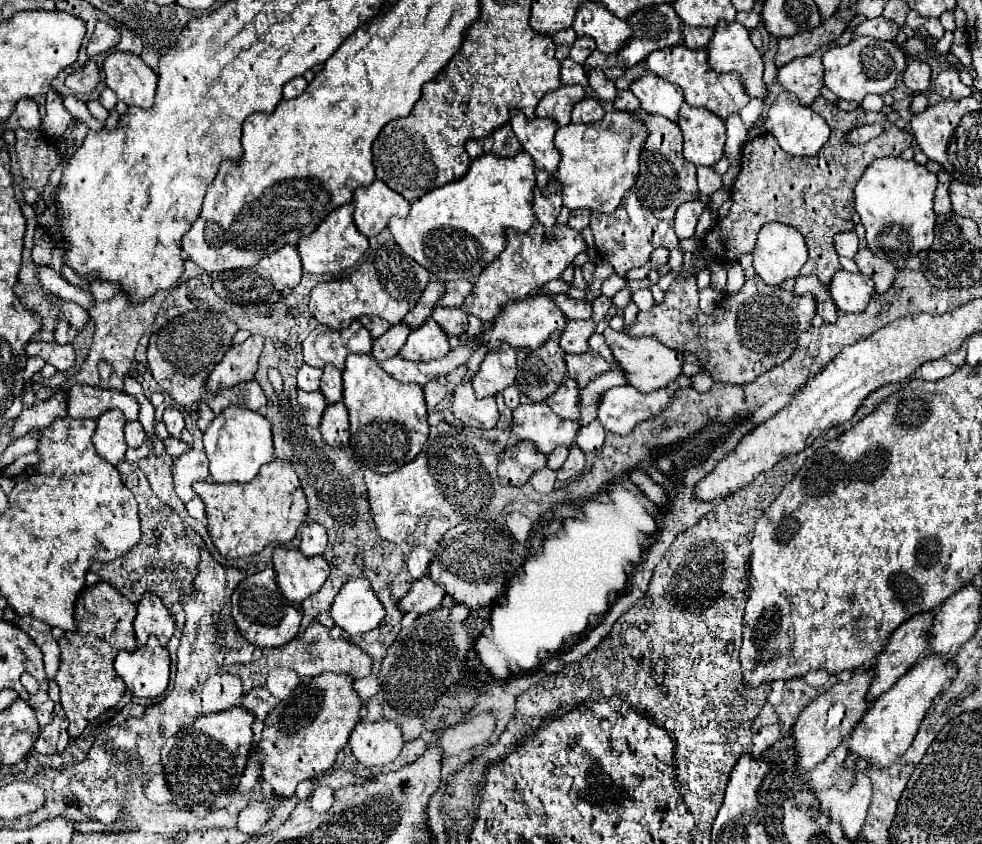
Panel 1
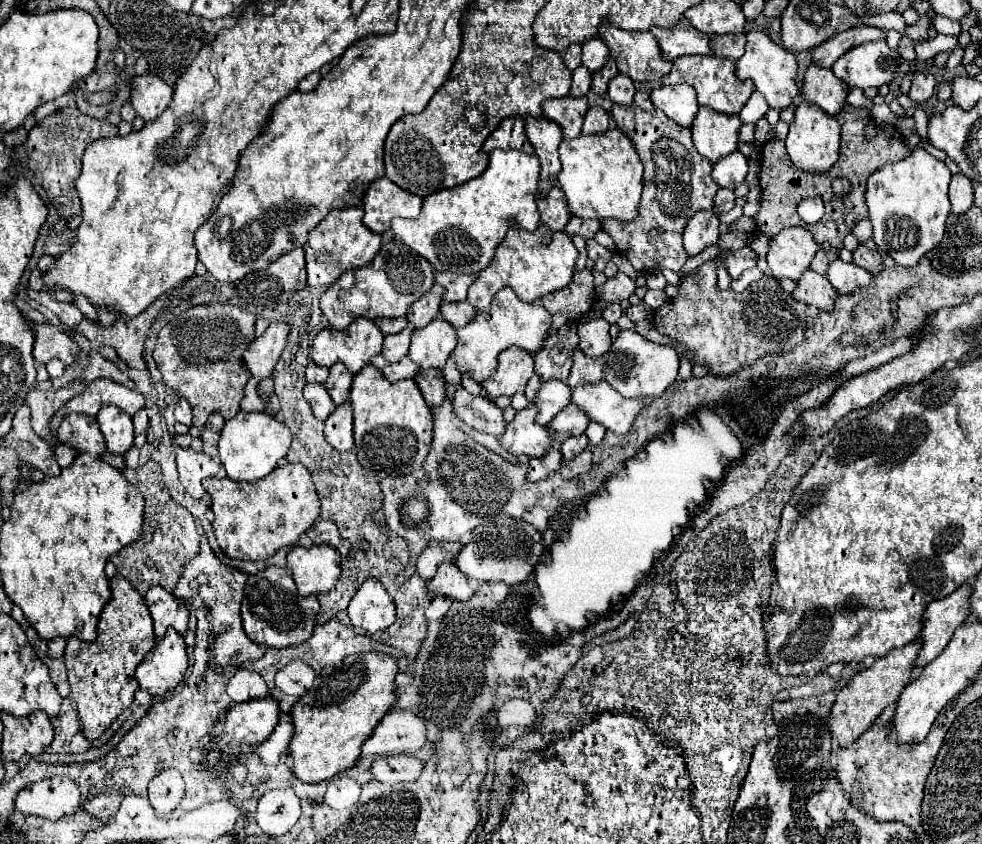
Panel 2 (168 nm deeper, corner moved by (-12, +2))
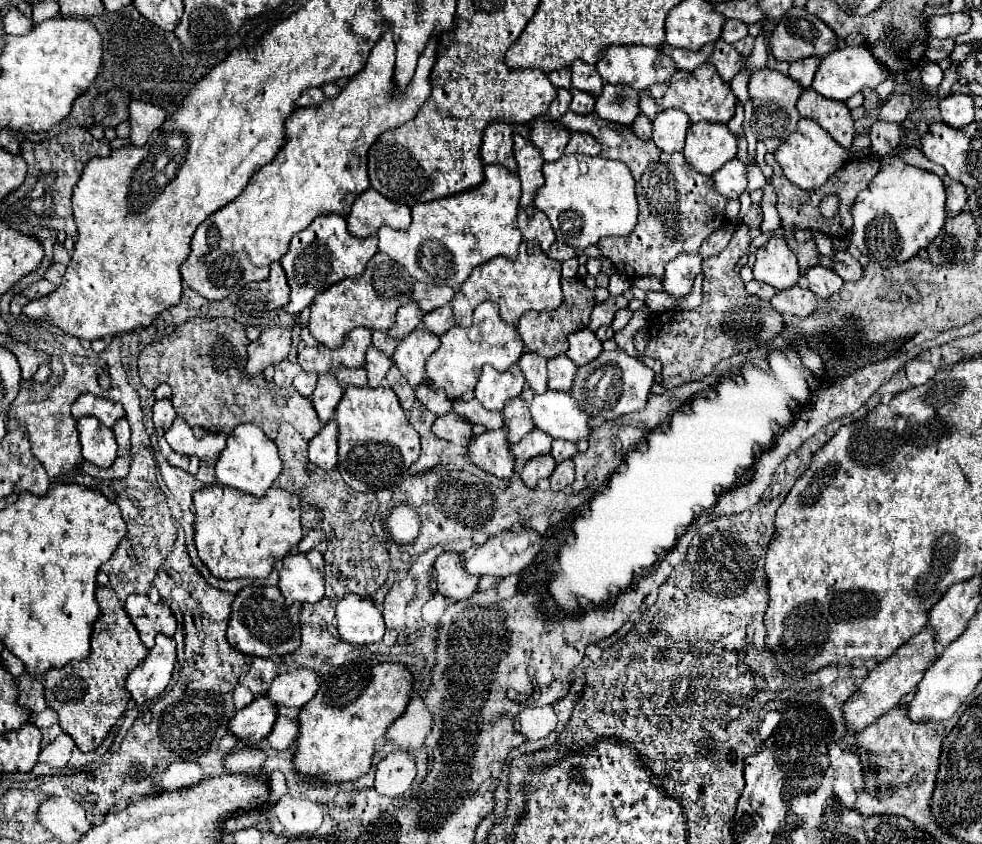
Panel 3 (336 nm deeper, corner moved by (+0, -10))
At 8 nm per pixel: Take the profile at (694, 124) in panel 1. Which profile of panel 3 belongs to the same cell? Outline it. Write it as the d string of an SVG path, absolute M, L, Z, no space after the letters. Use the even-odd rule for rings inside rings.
M691 123L683 153L699 173L713 175L735 157L737 139L723 123Z

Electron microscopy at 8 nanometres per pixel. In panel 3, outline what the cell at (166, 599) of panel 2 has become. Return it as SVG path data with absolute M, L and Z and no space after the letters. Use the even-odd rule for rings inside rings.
M133 593L125 601L125 611L137 627L141 641L147 649L153 647L157 633L163 633L167 637L175 635L175 617L165 601L151 603L147 595Z

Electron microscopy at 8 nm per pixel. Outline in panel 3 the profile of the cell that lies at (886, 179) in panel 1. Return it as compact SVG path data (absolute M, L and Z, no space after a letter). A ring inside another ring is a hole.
M885 155L879 161L881 169L857 195L851 209L853 229L849 239L863 255L889 267L889 263L915 257L939 235L945 223L945 189L935 173L909 165L897 155Z

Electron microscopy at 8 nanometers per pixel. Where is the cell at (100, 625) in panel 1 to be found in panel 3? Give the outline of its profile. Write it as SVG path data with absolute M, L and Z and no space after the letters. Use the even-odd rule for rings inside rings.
M97 587L99 617L91 633L91 655L87 661L71 661L63 669L51 669L45 675L45 701L57 711L59 725L69 733L81 751L93 751L103 743L117 719L125 713L131 699L125 689L127 675L147 657L147 649L139 639L123 603L109 587Z

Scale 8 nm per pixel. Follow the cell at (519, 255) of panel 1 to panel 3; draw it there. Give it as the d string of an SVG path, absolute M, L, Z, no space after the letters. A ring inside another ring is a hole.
M523 241L519 245L517 261L495 257L471 271L469 279L451 301L457 323L461 327L469 327L473 309L483 301L497 303L499 315L507 323L517 323L525 311L553 311L561 303L561 263L549 259L537 245L533 247L533 253L529 253L527 243Z

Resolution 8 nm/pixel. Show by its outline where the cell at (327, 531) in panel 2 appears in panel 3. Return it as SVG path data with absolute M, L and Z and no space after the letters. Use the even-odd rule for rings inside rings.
M311 529L311 531L305 533L305 537L299 541L297 547L299 547L301 553L307 553L307 551L311 551L311 549L319 549L321 553L325 553L325 549L327 549L327 539L325 539L323 531Z

